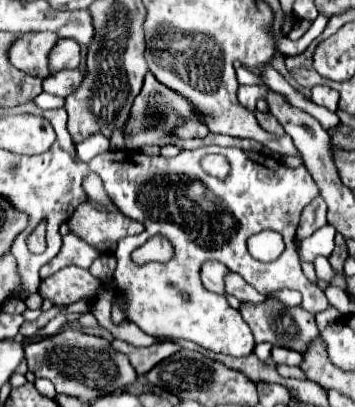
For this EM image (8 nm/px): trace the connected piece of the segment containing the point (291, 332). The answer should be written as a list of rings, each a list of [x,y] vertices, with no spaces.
[[[266,297],[258,305],[242,303],[238,311],[240,311],[242,319],[248,323],[248,327],[252,329],[256,343],[268,341],[274,347],[286,347],[286,349],[294,349],[298,353],[304,353],[306,347],[308,347],[308,343],[318,335],[314,315],[308,313],[308,311],[304,311],[300,305],[298,307],[282,307],[282,305],[284,303],[278,301],[276,297]]]

